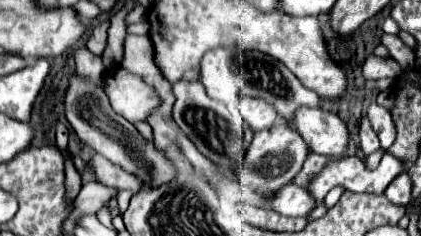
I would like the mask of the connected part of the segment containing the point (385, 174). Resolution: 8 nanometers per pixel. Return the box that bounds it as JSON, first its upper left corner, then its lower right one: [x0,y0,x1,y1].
[307,151,405,203]

